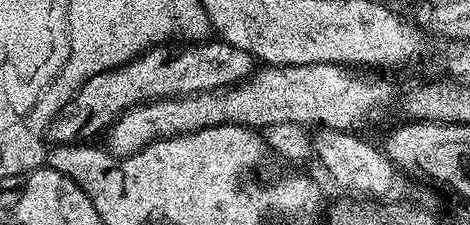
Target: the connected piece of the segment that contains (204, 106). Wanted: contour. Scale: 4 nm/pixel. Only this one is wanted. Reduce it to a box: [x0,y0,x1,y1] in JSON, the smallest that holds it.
[106,61,392,157]

